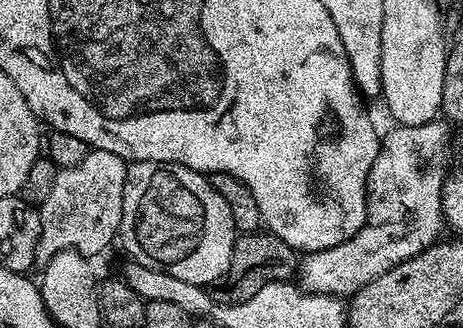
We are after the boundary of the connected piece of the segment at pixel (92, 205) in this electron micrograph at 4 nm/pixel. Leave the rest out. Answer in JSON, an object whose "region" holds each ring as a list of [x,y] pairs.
{"region":[[[91,149],[81,165],[59,170],[49,197],[37,207],[41,217],[41,237],[35,257],[40,264],[46,265],[63,251],[79,251],[82,255],[96,257],[114,239],[116,242],[128,166],[128,160],[117,157],[117,153]]]}

